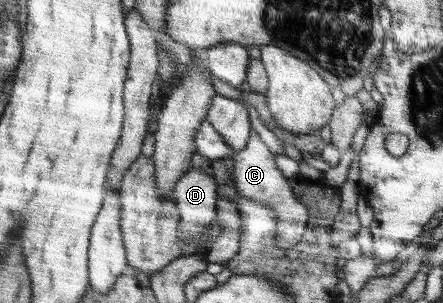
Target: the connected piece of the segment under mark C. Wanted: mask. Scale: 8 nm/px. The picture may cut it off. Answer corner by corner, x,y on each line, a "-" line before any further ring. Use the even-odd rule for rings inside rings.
252,130
246,147
232,155
234,171
231,175
231,181
239,196
248,197
258,203
264,203
264,205
268,205
276,211
278,239
275,243
278,247
292,247
300,241
300,237
306,229
308,210
302,201
298,203
289,180
284,178
282,171
276,167
274,157
275,155
269,151
259,135

